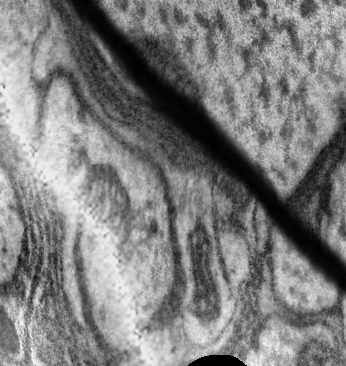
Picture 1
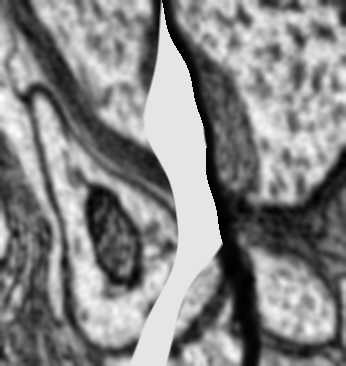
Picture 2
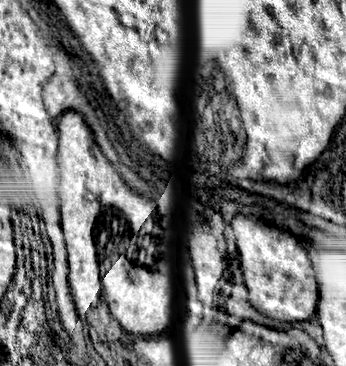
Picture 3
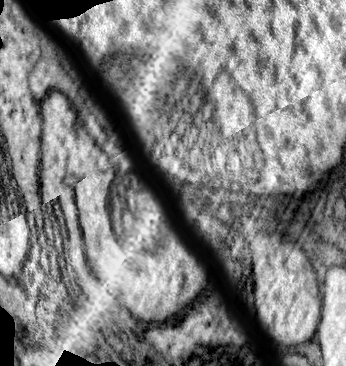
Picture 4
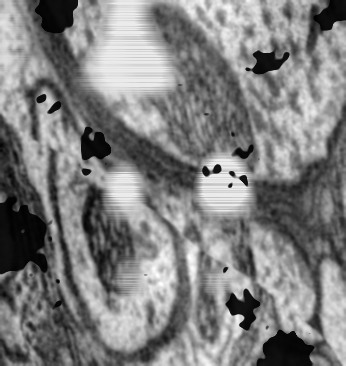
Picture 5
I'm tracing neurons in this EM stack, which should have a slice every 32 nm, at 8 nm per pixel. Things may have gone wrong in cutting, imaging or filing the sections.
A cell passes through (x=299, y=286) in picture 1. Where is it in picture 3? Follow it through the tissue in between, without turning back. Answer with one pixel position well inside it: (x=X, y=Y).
(x=285, y=287)

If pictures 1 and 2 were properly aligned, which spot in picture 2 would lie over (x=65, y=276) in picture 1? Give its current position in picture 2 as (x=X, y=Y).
(x=48, y=278)

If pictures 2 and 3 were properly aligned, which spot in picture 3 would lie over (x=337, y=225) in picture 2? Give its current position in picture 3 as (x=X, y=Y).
(x=324, y=201)

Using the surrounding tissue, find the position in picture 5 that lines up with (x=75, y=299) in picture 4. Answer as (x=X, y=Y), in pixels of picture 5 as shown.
(x=56, y=314)

